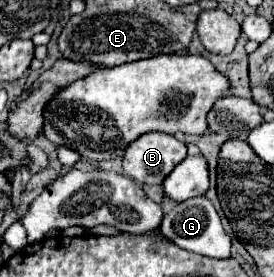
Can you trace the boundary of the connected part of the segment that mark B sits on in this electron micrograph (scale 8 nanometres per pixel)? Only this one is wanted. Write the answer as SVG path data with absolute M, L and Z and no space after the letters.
M146 133L126 147L124 173L138 183L160 185L184 157L186 145L174 135Z

